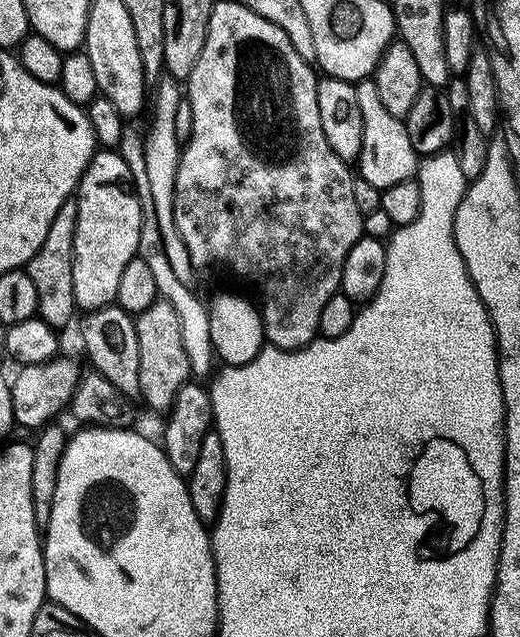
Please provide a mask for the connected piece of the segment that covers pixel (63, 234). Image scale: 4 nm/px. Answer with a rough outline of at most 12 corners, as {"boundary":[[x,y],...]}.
{"boundary":[[78,201],[65,203],[29,267],[38,317],[77,315],[73,264]]}

